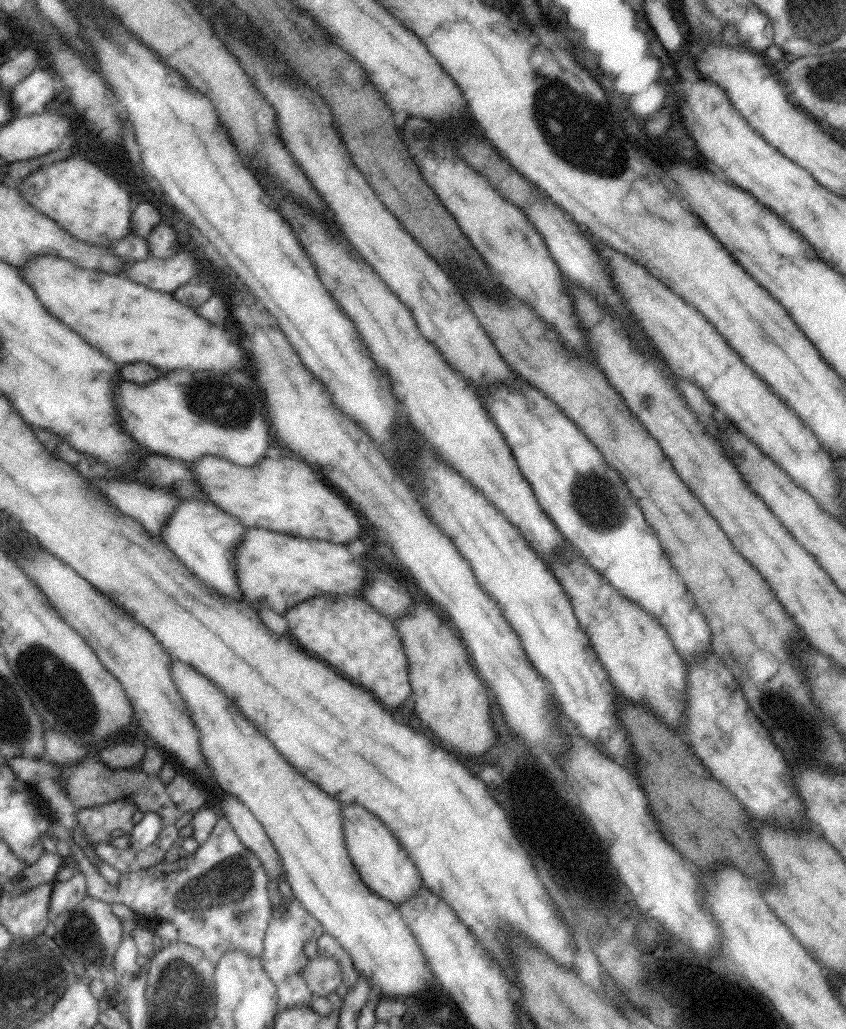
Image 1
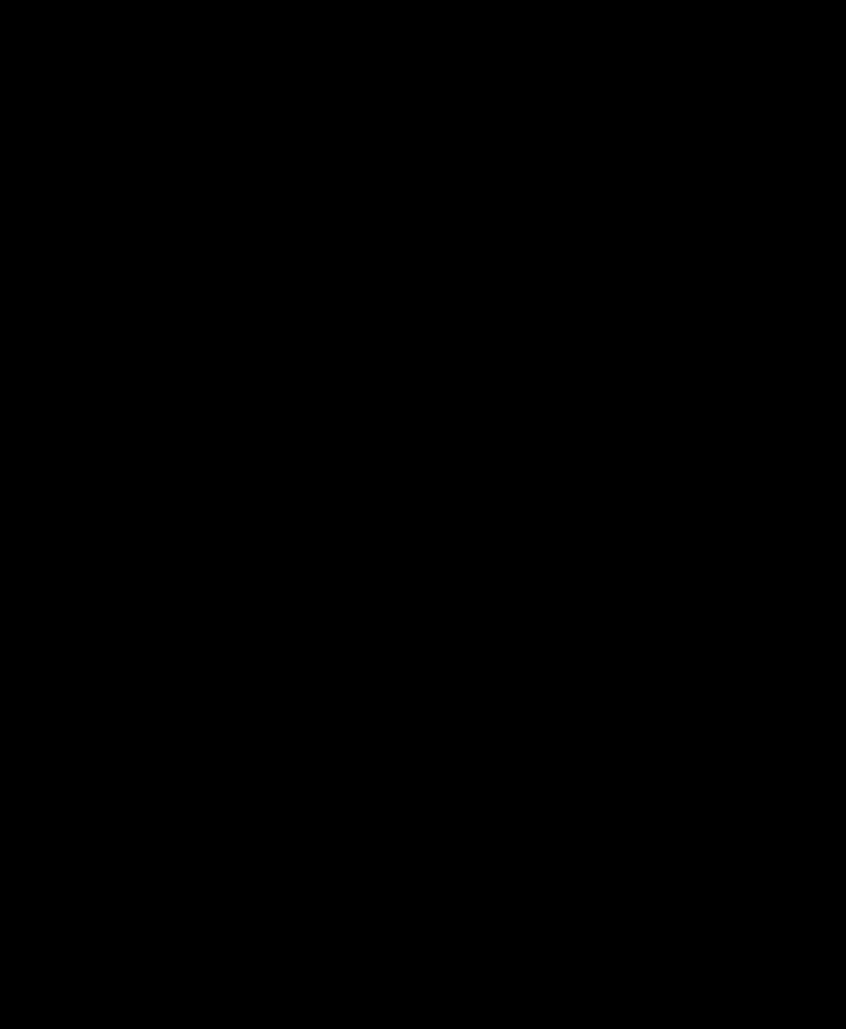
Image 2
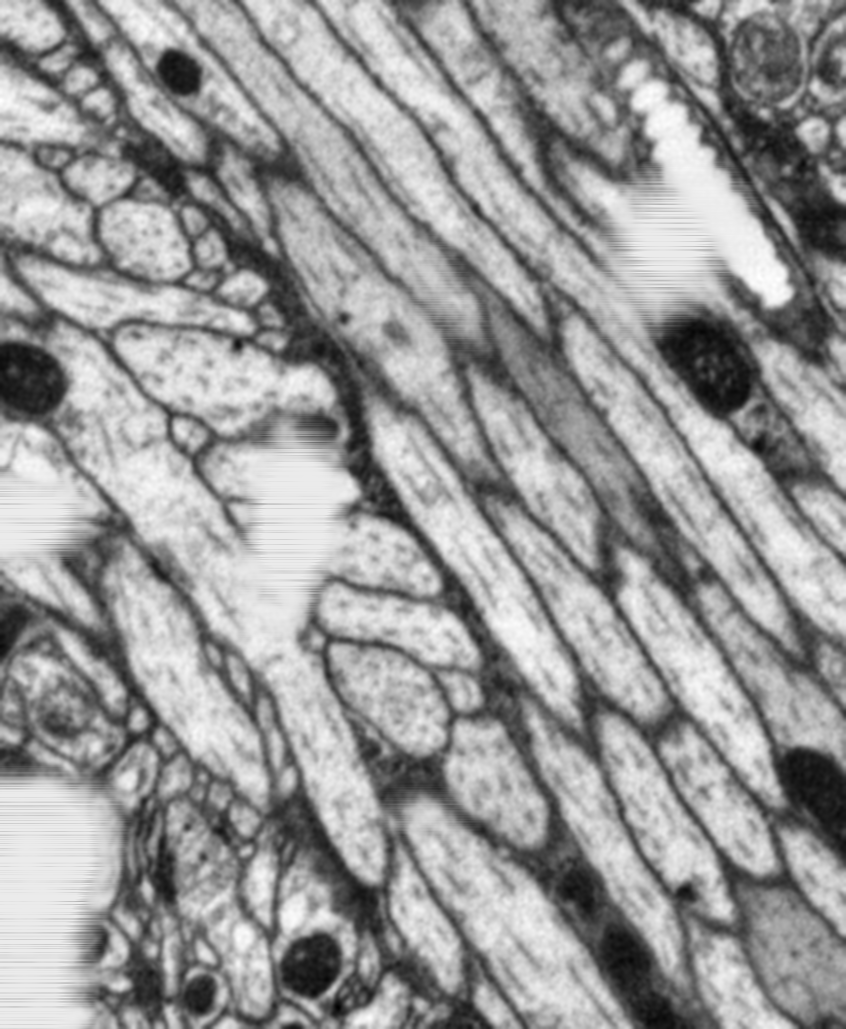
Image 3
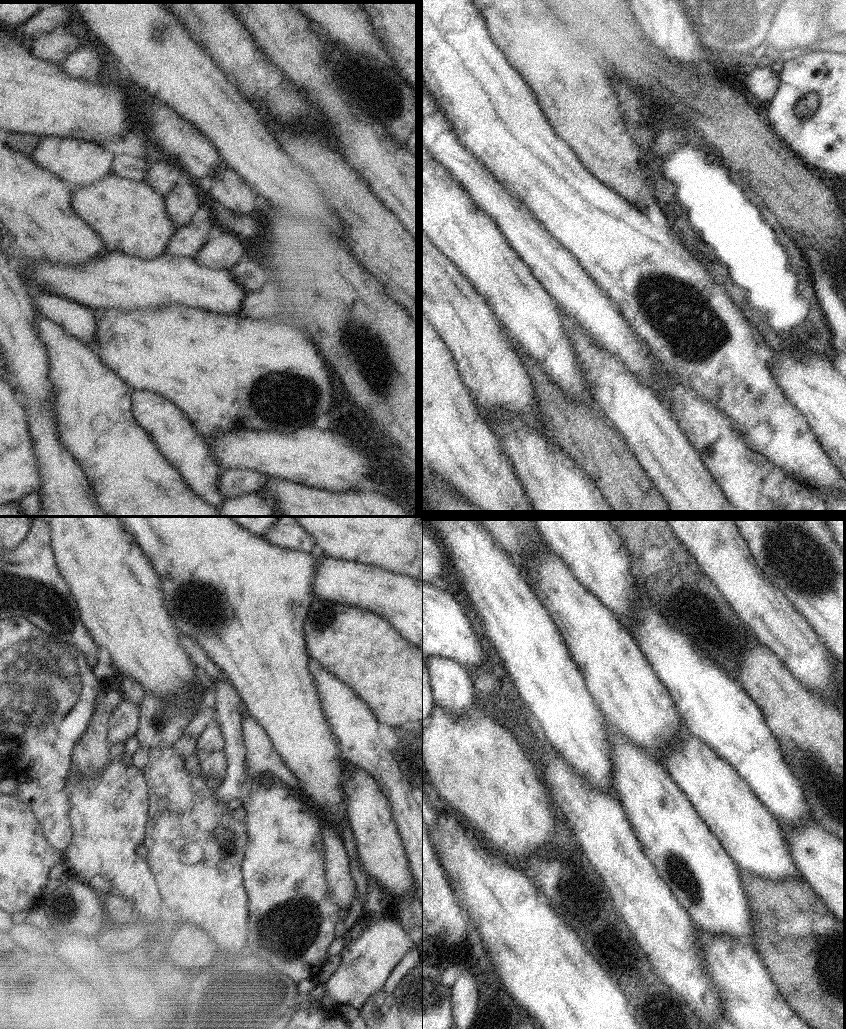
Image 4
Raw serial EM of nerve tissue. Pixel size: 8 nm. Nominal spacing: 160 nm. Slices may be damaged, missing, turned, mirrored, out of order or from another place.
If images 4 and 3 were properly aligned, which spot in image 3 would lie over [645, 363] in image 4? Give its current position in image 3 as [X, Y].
[675, 412]

